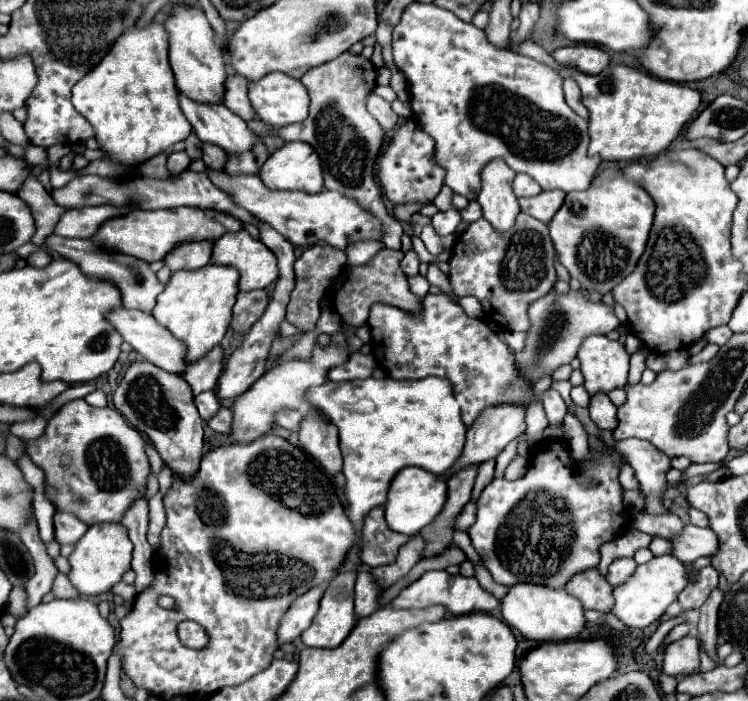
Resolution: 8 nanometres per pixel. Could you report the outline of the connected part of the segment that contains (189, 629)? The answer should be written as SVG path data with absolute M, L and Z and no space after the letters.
M190 620L180 622L178 636L180 636L182 644L190 646L190 648L204 648L204 644L208 644L208 634L204 632L204 628Z

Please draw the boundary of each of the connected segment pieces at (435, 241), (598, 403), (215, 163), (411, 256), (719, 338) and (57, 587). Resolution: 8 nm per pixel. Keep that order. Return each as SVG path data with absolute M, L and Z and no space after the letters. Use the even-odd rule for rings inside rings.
M430 225L424 228L421 232L420 239L423 241L427 251L433 256L438 256L443 250L450 248L456 241L456 236L441 237L434 228Z
M592 396L590 402L590 418L600 430L616 430L618 418L616 418L616 406L608 400L608 396Z
M202 142L202 160L206 166L210 166L214 170L222 170L224 160L226 160L226 152L222 148L218 148L216 144Z
M410 250L410 252L406 252L404 254L404 260L402 260L402 270L404 270L404 274L418 274L418 256L416 256L416 252L414 250Z
M720 326L720 328L714 328L714 330L708 332L708 340L710 340L712 344L718 344L718 346L726 344L730 336L732 336L732 330L730 330L728 326Z
M58 572L58 576L54 578L54 594L56 594L56 598L76 598L76 596L80 596L78 592L76 592L76 588L70 584L70 580L68 580L68 576L66 574L60 574Z

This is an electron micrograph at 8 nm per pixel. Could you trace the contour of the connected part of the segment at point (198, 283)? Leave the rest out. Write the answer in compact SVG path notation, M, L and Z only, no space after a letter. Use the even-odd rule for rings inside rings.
M206 264L204 268L192 272L174 272L164 292L158 296L152 316L160 326L168 328L176 340L182 340L186 344L188 364L200 360L204 352L210 352L224 338L238 294L236 280L238 272L234 268Z

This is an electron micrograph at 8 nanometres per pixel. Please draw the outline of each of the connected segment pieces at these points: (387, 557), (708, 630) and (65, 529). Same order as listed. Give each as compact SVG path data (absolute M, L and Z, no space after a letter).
M374 508L364 524L364 564L370 568L392 564L406 540L410 540L410 536L388 532L388 526L384 524L384 508Z
M716 588L712 592L712 596L708 596L704 606L700 608L700 622L698 622L698 638L700 638L706 654L712 658L714 664L720 664L718 662L718 654L716 654L718 610L720 610L720 604L722 604L722 592Z
M68 512L54 514L54 536L58 544L76 544L86 530L88 526L76 520L76 516L68 516Z

